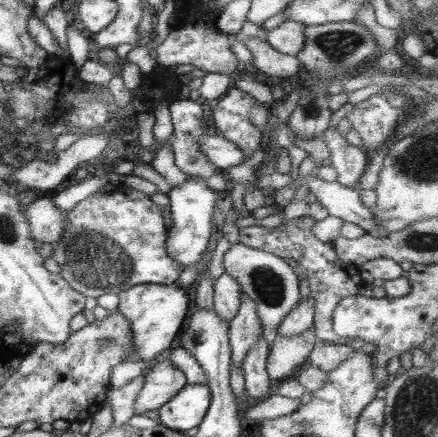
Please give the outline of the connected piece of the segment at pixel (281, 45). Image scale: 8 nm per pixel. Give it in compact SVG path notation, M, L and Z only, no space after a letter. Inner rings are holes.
M285 20L267 30L268 44L281 53L296 56L305 47L305 26L299 21Z

